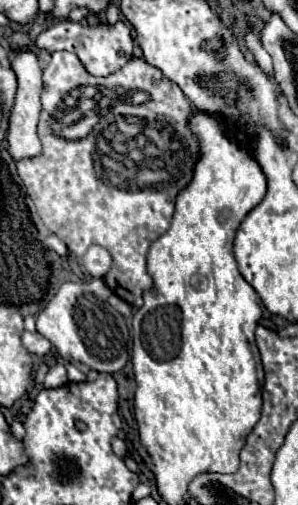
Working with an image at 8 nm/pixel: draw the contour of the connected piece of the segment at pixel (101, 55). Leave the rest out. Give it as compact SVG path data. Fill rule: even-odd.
M62 20L62 22L56 22L54 26L50 26L48 30L44 30L36 38L36 44L40 48L50 50L50 52L56 52L56 50L74 52L92 76L110 76L112 72L116 72L118 68L122 68L132 58L132 48L134 48L130 28L122 20L118 20L116 24L98 22L98 24L92 24L92 26L82 24L82 22Z

